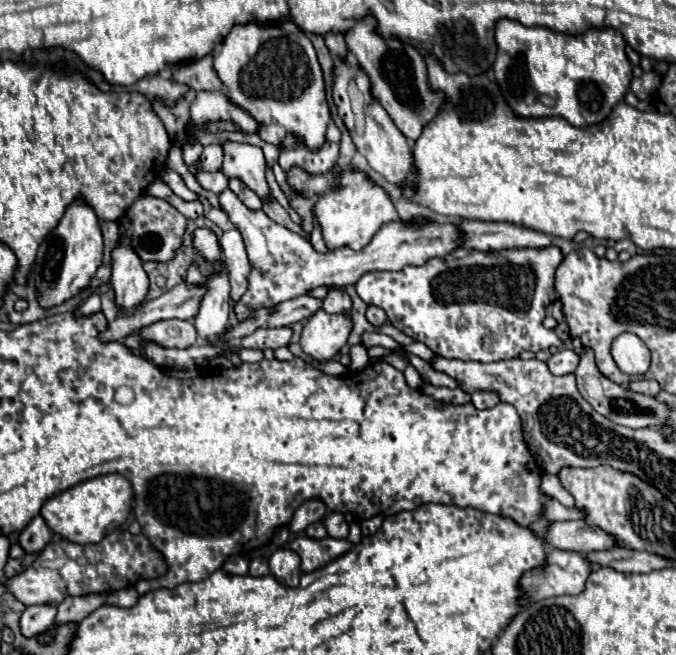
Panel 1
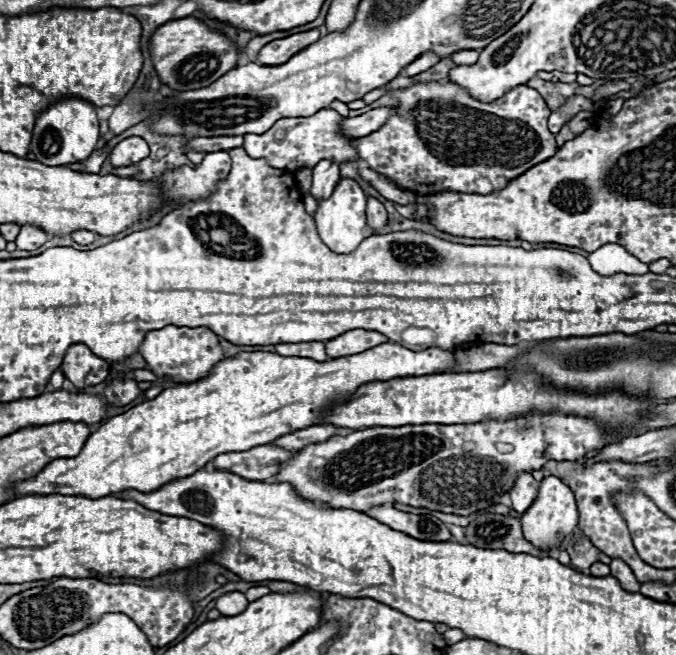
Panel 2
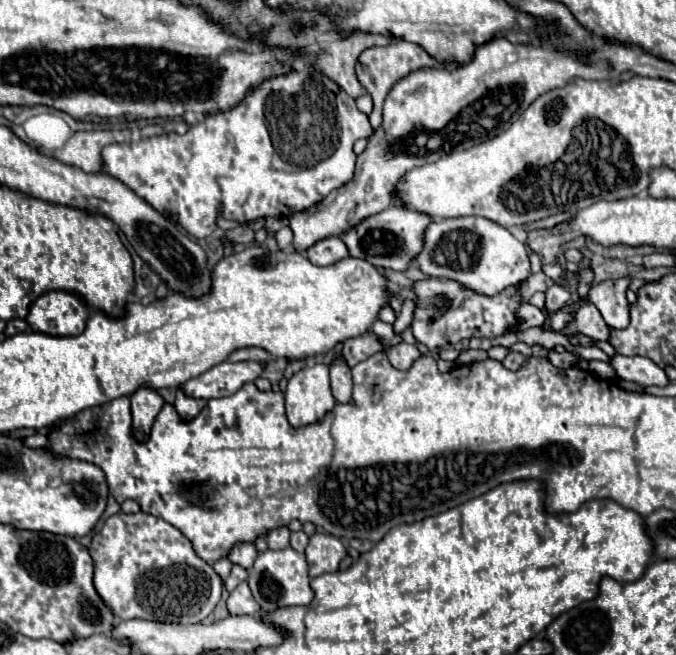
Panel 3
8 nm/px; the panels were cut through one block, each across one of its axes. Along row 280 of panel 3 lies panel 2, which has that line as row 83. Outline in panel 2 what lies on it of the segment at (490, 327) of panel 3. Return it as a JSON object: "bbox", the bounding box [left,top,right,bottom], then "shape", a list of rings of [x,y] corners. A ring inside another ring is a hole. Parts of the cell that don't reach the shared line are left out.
{"bbox":[352,80,558,196],"shape":[[[434,80],[390,94],[396,100],[396,112],[376,132],[354,140],[352,146],[370,170],[418,196],[446,190],[492,194],[558,150],[554,134],[548,130],[550,108],[534,88],[514,86],[494,102],[480,102],[454,82]]]}

